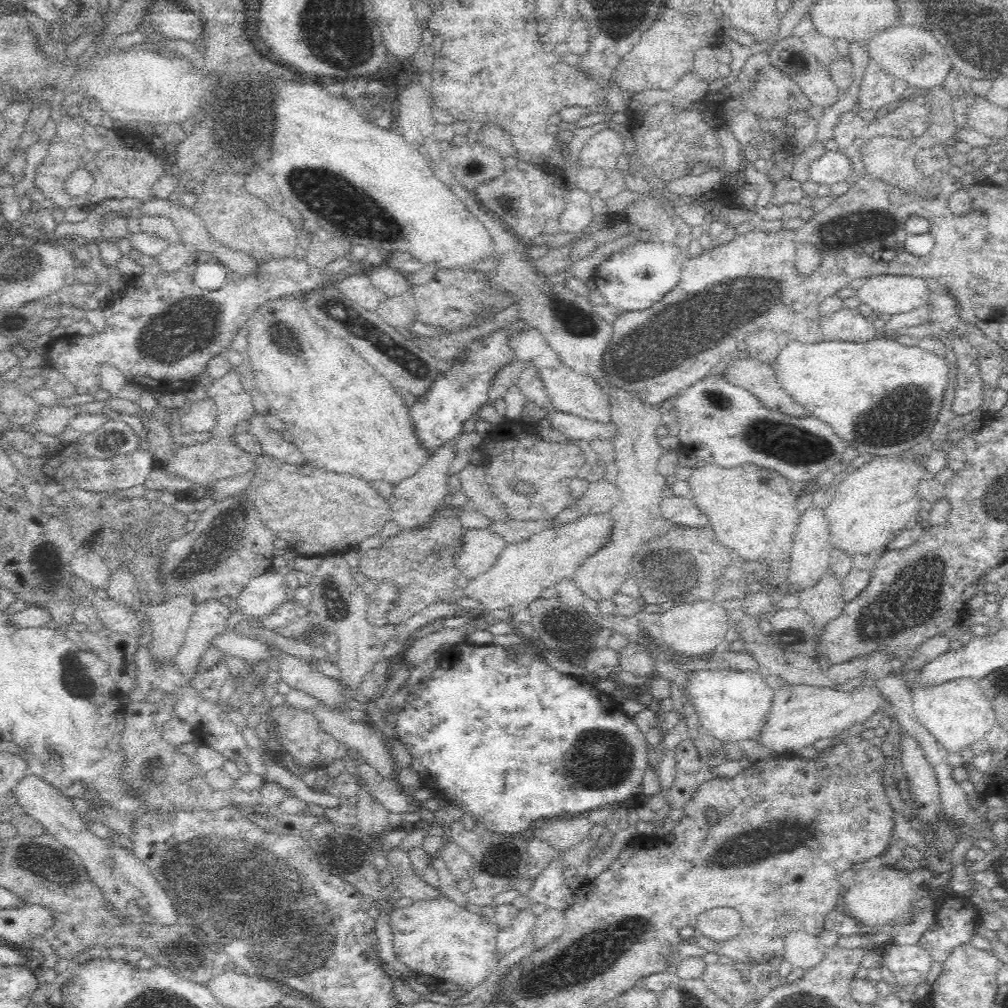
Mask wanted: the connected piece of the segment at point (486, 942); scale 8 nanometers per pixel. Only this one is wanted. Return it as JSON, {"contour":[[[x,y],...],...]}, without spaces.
{"contour":[[[440,891],[434,898],[418,898],[413,900],[410,906],[392,909],[390,922],[394,957],[406,969],[411,970],[414,978],[424,974],[424,976],[436,978],[438,983],[448,980],[452,984],[464,987],[465,990],[472,990],[482,984],[500,966],[500,953],[494,946],[494,936],[499,927],[494,919],[470,912],[441,894]]]}

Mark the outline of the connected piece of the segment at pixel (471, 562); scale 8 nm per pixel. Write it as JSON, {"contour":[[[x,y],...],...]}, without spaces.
{"contour":[[[462,528],[458,550],[452,552],[452,561],[466,578],[476,578],[486,572],[506,546],[506,541],[486,528]]]}

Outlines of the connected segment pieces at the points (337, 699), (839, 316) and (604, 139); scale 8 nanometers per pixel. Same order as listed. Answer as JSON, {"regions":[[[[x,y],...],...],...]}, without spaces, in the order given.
{"regions":[[[[280,649],[275,650],[275,669],[280,673],[281,680],[291,688],[306,691],[308,694],[324,701],[330,707],[342,708],[345,698],[341,694],[338,681],[324,676],[318,672],[313,664],[304,659],[285,653]]],[[[842,308],[820,318],[824,340],[875,340],[879,336],[878,324],[872,318],[860,316],[857,309]]],[[[604,125],[600,132],[583,143],[577,166],[594,166],[606,170],[615,169],[623,149],[624,143],[620,133]]]]}

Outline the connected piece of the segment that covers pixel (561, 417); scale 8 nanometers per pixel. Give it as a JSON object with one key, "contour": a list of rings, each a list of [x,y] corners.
{"contour":[[[558,411],[552,414],[549,420],[553,428],[576,441],[586,440],[590,442],[592,439],[608,439],[610,441],[619,429],[619,426],[612,419],[608,422],[598,422]]]}

